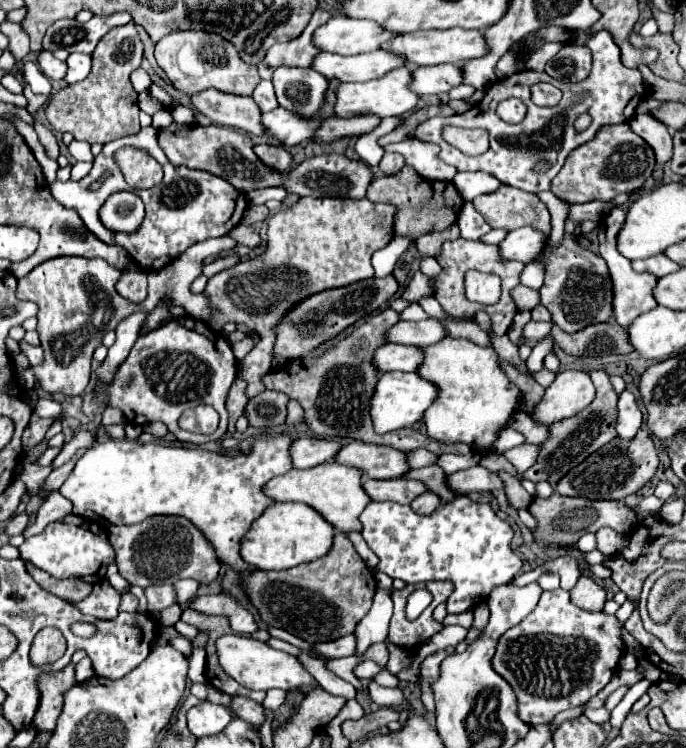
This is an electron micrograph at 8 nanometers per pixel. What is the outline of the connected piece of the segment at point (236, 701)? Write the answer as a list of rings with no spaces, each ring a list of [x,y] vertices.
[[[234,697],[232,699],[232,709],[238,713],[240,719],[244,719],[246,723],[250,723],[256,731],[260,731],[262,723],[266,721],[266,715],[264,715],[264,707],[254,703],[252,699],[248,697]]]

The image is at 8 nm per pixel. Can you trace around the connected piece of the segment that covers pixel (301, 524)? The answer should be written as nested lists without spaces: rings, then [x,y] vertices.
[[[274,503],[252,523],[240,553],[244,561],[250,561],[250,565],[258,569],[280,571],[324,557],[332,549],[332,541],[334,527],[320,513],[316,513],[316,509],[306,503]]]

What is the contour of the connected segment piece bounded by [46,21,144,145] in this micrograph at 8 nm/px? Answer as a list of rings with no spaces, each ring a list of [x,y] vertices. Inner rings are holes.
[[[130,21],[124,27],[116,27],[108,31],[96,51],[92,53],[92,73],[88,79],[64,87],[54,93],[46,105],[46,119],[54,131],[66,133],[70,131],[74,139],[84,139],[88,143],[108,143],[128,133],[136,133],[140,129],[138,121],[138,93],[130,83],[130,73],[142,63],[144,45],[138,37],[136,25]],[[106,117],[106,123],[104,123]]]

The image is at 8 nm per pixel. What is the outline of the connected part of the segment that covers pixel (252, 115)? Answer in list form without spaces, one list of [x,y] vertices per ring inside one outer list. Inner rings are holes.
[[[208,89],[192,95],[192,105],[216,125],[236,127],[258,137],[268,135],[266,127],[260,121],[260,107],[252,97],[228,95],[216,89]]]

